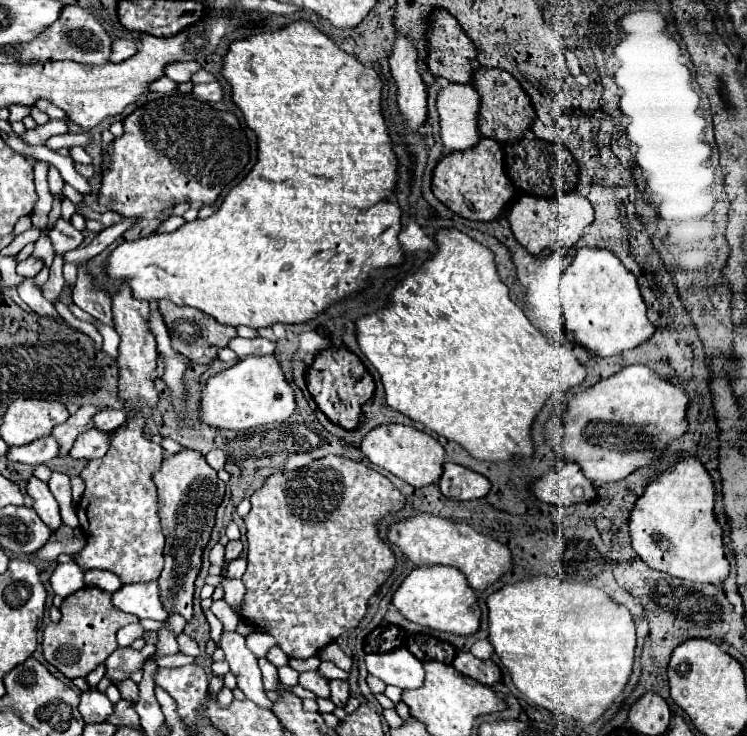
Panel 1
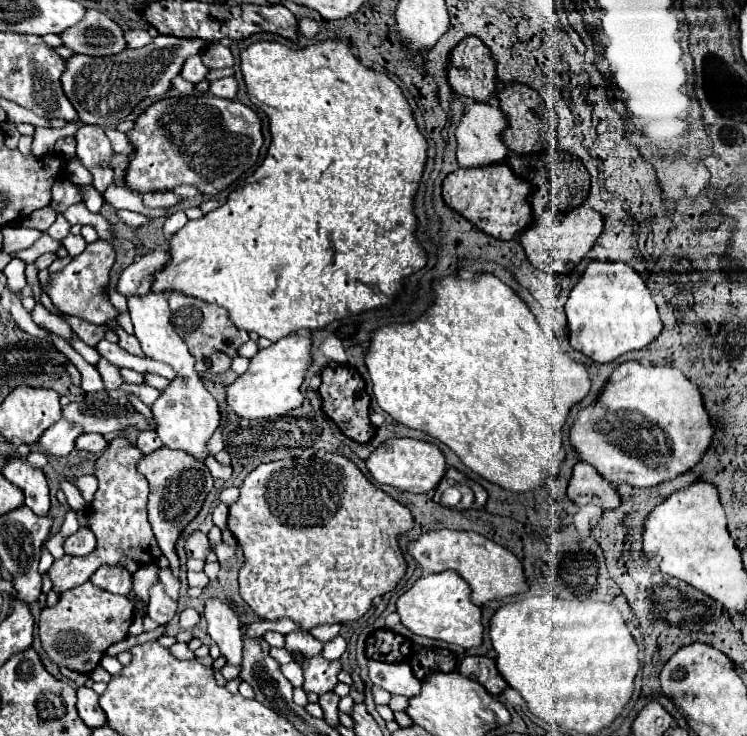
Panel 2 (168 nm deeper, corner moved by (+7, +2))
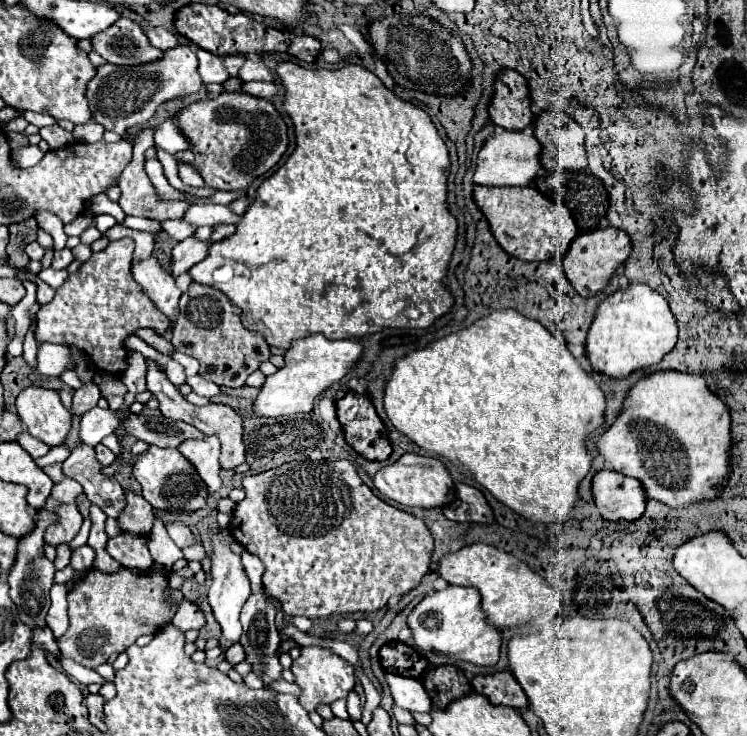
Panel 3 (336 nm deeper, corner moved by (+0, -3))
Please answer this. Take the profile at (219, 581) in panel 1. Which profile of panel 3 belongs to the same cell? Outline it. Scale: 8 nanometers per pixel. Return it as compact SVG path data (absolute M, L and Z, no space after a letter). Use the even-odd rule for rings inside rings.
M159 516L155 520L153 534L149 536L149 552L151 552L151 558L157 564L165 566L167 570L171 570L173 562L185 558L183 552L181 552L181 548L177 548L177 544L169 538L169 534L167 534L167 530L165 530L165 526L163 526L163 522L161 522Z

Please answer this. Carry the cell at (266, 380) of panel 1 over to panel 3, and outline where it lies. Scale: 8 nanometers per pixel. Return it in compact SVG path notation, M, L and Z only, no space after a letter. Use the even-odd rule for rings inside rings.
M309 336L303 340L293 342L293 346L285 352L285 366L279 368L275 374L267 376L255 402L253 412L265 418L279 418L279 416L293 416L293 414L307 414L313 410L313 400L329 388L333 382L341 380L353 362L361 356L361 344L357 340L329 340L325 336Z

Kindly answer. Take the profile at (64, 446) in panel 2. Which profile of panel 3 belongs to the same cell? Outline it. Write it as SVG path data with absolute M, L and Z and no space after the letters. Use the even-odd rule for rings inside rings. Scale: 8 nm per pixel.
M95 406L83 414L77 436L83 444L97 446L107 434L111 434L117 428L117 424L119 424L119 418L115 412Z

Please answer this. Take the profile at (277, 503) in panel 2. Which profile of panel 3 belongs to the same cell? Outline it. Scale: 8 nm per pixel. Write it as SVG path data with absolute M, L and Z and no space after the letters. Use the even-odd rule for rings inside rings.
M349 460L289 462L289 464L283 464L279 468L255 474L255 476L245 476L243 478L243 490L245 490L247 496L233 510L233 518L229 522L229 532L247 552L255 554L265 564L265 574L263 574L265 594L267 594L267 598L273 598L281 606L281 610L289 616L305 616L305 618L313 620L313 618L329 618L329 616L335 616L335 614L355 614L355 612L371 614L371 612L385 608L389 596L405 594L405 592L413 590L429 570L433 538L431 538L431 532L425 526L425 522L421 518L415 518L415 516L411 516L411 514L407 514L399 508L393 508L391 504L383 502L381 498L377 498L373 494L373 490L359 478L357 468Z

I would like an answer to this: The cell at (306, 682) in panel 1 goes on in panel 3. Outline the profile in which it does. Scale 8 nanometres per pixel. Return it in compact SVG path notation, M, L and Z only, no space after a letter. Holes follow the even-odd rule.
M319 646L301 648L301 656L293 662L291 670L295 674L295 684L301 686L299 702L309 712L313 712L319 704L331 704L339 698L347 698L347 692L355 686L353 666L327 648L319 648Z

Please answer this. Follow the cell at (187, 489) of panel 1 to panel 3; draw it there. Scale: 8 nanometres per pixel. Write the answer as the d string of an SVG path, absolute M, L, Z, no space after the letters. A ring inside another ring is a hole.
M149 446L149 450L137 458L133 476L141 484L141 492L155 512L195 512L207 504L209 490L205 490L205 482L197 478L197 470L193 470L193 464L175 448Z

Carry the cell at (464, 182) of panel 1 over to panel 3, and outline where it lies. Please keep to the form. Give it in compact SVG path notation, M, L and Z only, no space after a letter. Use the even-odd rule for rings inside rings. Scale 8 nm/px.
M473 186L473 202L485 214L495 240L511 256L521 260L549 260L557 254L565 254L571 240L577 236L577 226L569 210L553 200L547 200L539 190L531 186Z

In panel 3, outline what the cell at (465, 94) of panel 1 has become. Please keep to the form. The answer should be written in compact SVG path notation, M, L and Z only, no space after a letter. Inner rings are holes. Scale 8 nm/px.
M495 128L495 132L485 140L485 144L477 154L477 168L473 174L473 182L483 186L529 186L537 176L537 172L541 170L539 152L541 146L535 140L531 128L527 130Z

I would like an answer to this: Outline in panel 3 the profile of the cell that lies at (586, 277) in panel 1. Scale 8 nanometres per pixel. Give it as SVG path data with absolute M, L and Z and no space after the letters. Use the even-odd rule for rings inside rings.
M631 282L627 288L619 288L599 302L593 322L589 326L589 332L587 332L585 352L595 372L607 374L611 378L625 378L637 368L657 364L669 350L673 350L675 342L677 342L677 324L669 310L667 300L661 294L657 294L653 288L649 288L647 284Z

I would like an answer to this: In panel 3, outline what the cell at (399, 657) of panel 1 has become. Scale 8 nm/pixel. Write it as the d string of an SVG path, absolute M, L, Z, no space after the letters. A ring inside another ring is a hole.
M391 672L385 674L385 680L389 684L391 696L397 706L409 712L429 712L431 702L429 702L429 694L425 694L425 688L421 686L421 680L405 678Z

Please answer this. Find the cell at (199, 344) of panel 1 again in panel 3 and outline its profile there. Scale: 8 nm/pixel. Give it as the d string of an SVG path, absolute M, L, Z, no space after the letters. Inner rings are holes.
M191 284L179 300L179 318L173 328L171 344L175 350L185 352L199 360L199 374L219 386L239 388L245 378L259 368L263 360L269 360L269 344L257 332L247 330L239 320L241 310L229 302L229 298L209 286Z

